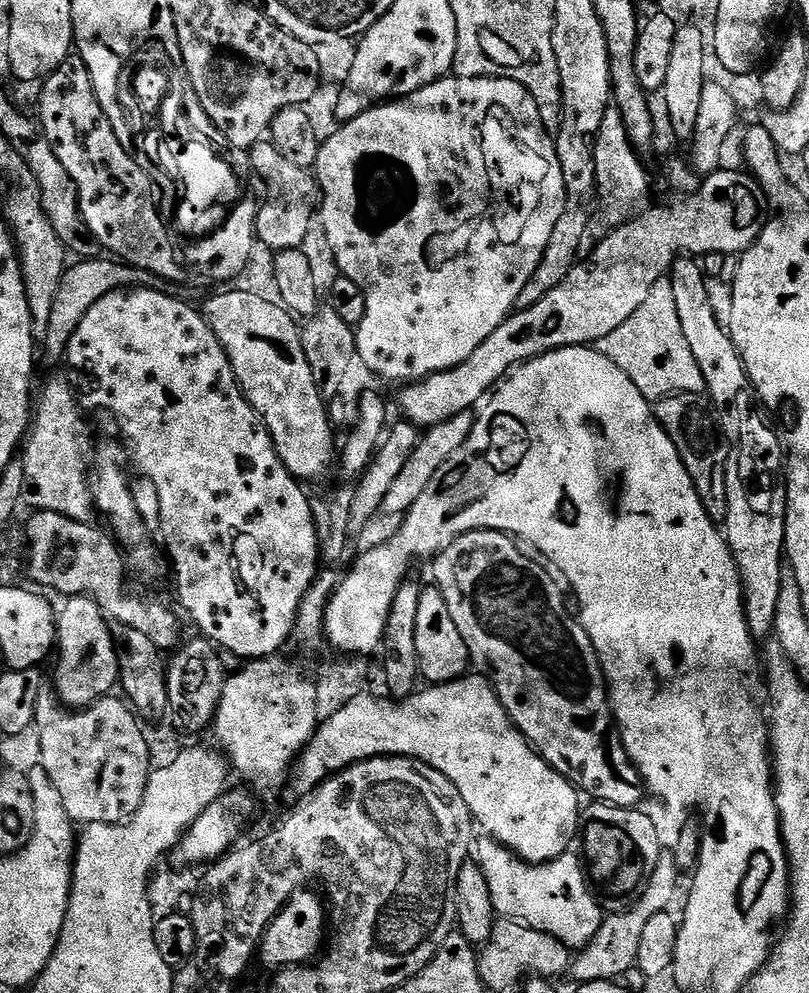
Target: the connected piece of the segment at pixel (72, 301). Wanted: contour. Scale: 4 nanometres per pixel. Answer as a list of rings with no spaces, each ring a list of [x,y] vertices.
[[[112,258],[80,260],[73,268],[72,265],[65,267],[64,277],[58,286],[58,294],[54,294],[54,306],[50,306],[50,322],[42,330],[45,358],[52,364],[58,363],[59,360],[61,363],[67,357],[70,338],[74,338],[74,330],[78,330],[82,318],[86,318],[90,306],[94,306],[94,302],[98,302],[106,294],[127,289],[129,286],[163,292],[166,282],[161,276],[144,272],[141,268],[130,268],[127,264]]]

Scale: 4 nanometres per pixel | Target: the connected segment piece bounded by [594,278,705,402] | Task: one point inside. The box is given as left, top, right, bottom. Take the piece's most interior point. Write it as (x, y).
(649, 347)

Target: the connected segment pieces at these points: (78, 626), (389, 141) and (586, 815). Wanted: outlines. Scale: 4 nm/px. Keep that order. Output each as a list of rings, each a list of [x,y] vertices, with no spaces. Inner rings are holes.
[[[70,596],[63,601],[64,609],[59,609],[56,618],[56,685],[54,691],[61,704],[83,710],[89,704],[103,700],[120,678],[120,659],[116,644],[112,641],[112,629],[104,612],[91,596]]]
[[[449,74],[445,76],[444,79],[436,80],[433,84],[426,86],[422,90],[411,92],[409,96],[396,98],[391,102],[381,103],[379,106],[373,106],[361,116],[356,116],[353,120],[341,123],[339,125],[340,129],[338,129],[337,132],[335,129],[335,131],[321,143],[320,153],[316,159],[314,175],[318,185],[318,196],[322,201],[322,212],[324,208],[324,220],[326,223],[332,224],[332,228],[325,230],[324,236],[328,239],[328,248],[332,251],[332,256],[336,259],[337,266],[340,267],[340,269],[338,269],[339,275],[355,282],[366,298],[364,321],[355,329],[356,355],[362,358],[362,362],[366,362],[366,366],[370,366],[373,377],[380,379],[381,376],[384,380],[422,382],[428,376],[450,370],[454,366],[466,362],[470,358],[470,354],[474,354],[474,350],[478,350],[478,346],[482,346],[482,342],[486,342],[486,338],[490,338],[490,334],[494,334],[494,330],[498,330],[498,326],[502,326],[502,322],[505,318],[512,315],[516,308],[518,294],[522,294],[522,286],[526,286],[526,282],[530,282],[530,278],[534,274],[538,262],[542,262],[542,254],[546,250],[546,242],[550,242],[550,234],[554,234],[554,222],[558,222],[558,217],[562,214],[562,210],[564,209],[564,179],[562,178],[562,166],[558,162],[556,142],[553,133],[551,131],[548,133],[547,130],[544,129],[543,119],[545,120],[545,117],[542,115],[536,99],[518,82],[507,80],[506,78],[498,78],[497,76],[462,78],[455,74]]]
[[[599,802],[591,806],[581,811],[578,829],[578,855],[584,874],[601,897],[609,896],[612,900],[635,897],[643,892],[660,861],[660,832],[655,822],[636,808],[614,808]]]

